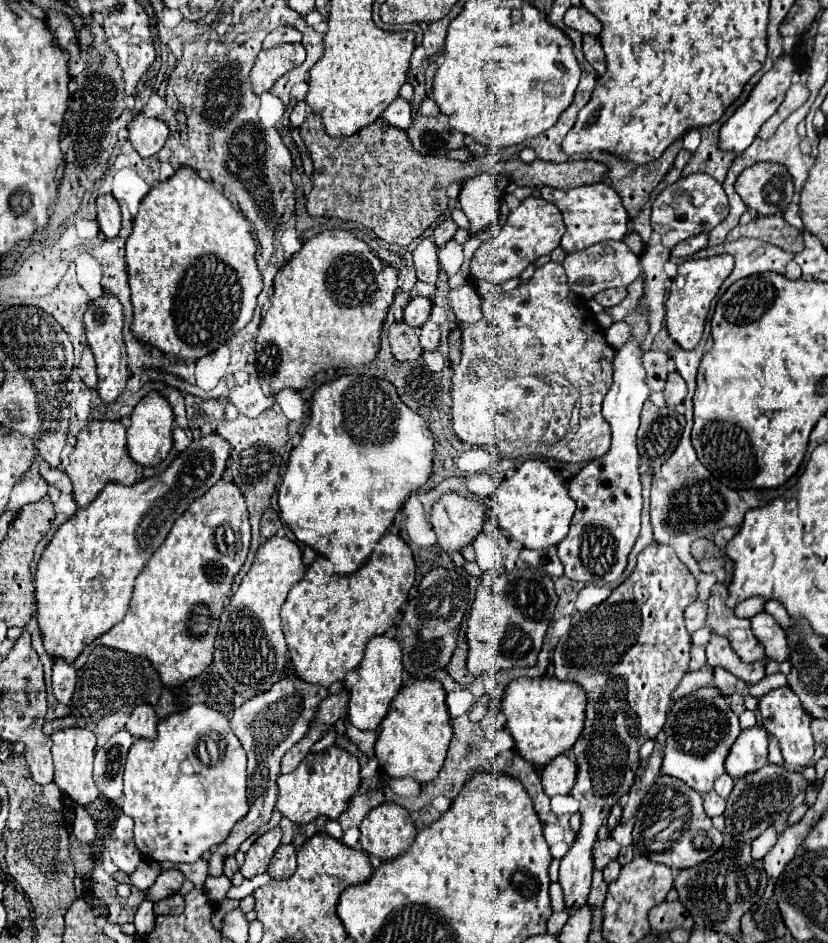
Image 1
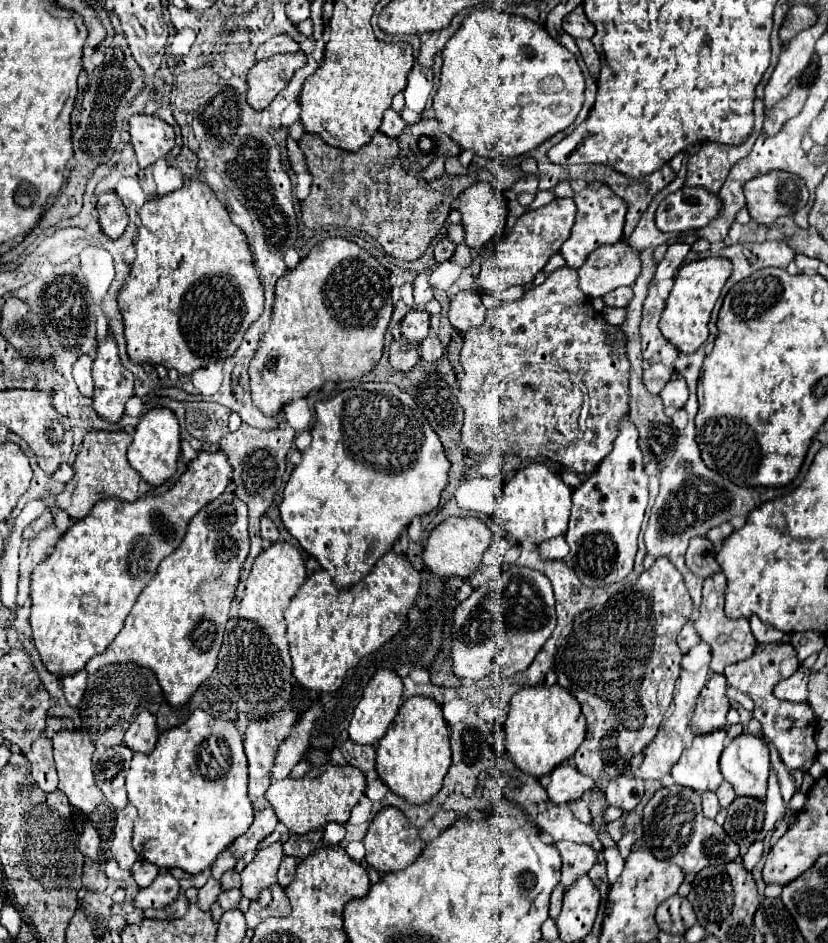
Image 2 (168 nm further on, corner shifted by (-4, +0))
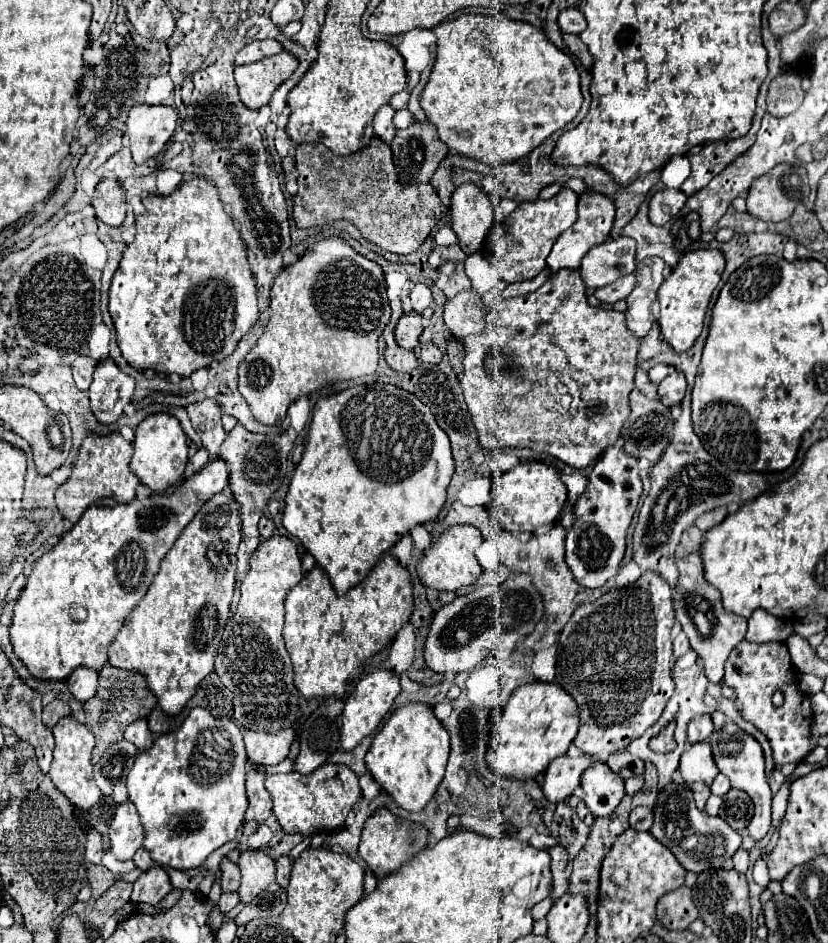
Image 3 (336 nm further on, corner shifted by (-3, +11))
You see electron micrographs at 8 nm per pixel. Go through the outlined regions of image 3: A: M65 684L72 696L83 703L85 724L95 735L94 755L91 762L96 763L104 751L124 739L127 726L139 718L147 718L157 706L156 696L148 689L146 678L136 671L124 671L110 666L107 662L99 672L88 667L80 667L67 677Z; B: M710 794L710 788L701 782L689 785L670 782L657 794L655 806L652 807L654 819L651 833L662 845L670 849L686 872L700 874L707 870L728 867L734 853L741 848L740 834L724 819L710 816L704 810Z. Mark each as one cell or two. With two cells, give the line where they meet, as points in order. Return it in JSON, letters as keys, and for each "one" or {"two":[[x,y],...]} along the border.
{"A":{"two":[[98,672],[96,692],[83,703]]},"B":{"two":[[688,785],[695,805],[703,810]]}}

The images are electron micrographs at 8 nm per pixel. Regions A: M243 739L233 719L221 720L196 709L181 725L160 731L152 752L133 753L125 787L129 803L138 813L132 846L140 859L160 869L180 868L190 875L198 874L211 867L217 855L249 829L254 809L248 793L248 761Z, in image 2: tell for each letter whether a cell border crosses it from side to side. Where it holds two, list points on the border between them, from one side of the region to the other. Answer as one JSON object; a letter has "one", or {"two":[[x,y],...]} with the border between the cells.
{"A":"one"}

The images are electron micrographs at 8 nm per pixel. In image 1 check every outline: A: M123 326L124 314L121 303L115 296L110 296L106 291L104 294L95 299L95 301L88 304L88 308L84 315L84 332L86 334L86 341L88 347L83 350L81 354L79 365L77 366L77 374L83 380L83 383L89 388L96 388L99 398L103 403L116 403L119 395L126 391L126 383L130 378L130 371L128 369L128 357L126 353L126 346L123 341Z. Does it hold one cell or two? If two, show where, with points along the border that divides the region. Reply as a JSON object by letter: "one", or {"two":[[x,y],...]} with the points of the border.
{"A":{"two":[[88,346],[95,362],[96,387]]}}

